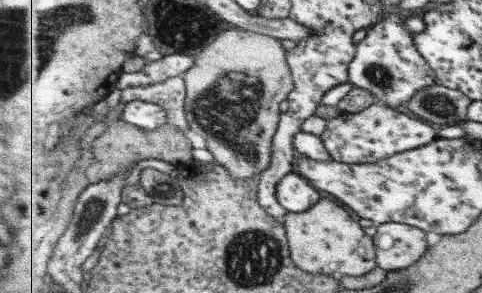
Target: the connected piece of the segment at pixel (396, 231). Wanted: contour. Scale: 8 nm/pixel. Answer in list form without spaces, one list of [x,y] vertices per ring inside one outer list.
[[[389,222],[376,228],[377,264],[387,272],[407,269],[428,252],[429,241],[423,229],[403,222]]]

